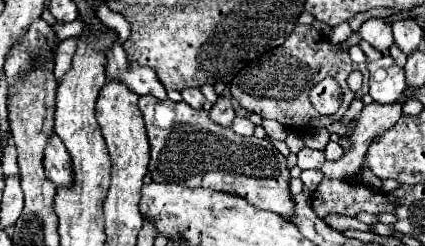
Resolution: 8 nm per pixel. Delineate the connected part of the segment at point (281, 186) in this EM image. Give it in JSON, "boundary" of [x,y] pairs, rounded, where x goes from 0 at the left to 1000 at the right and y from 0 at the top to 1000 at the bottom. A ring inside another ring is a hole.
{"boundary":[[[351,382],[332,390],[327,447],[355,585],[351,707],[360,740],[544,780],[614,854],[638,854],[656,878],[689,870],[694,829],[680,780],[671,634],[661,634],[628,561],[558,553],[544,520],[511,512],[482,447],[459,447],[435,415],[402,415],[398,398],[369,407]]]}

